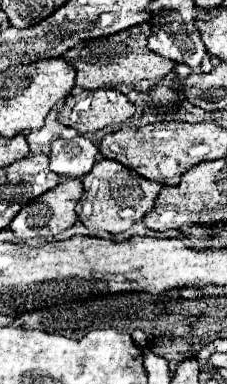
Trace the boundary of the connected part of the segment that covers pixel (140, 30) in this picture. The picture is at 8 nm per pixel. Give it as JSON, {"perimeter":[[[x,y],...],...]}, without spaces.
{"perimeter":[[[150,22],[136,24],[134,28],[126,28],[106,38],[80,42],[70,52],[66,52],[62,58],[74,64],[74,68],[78,70],[76,84],[86,90],[114,88],[114,90],[120,90],[122,94],[128,94],[130,90],[150,92],[158,82],[164,80],[166,74],[174,72],[174,66],[176,66],[176,62],[170,62],[168,58],[162,58],[160,54],[154,54],[148,48],[150,30],[152,30]]]}

